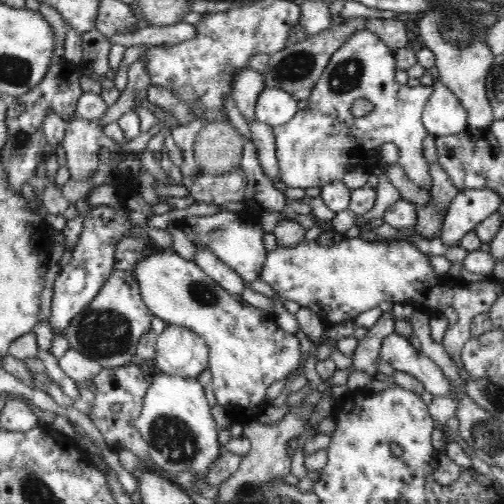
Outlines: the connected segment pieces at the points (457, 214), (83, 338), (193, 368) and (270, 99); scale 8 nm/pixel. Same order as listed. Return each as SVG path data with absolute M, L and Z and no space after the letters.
M490 188L460 191L445 214L440 240L448 246L459 246L459 240L499 210L503 197Z
M114 270L100 292L70 321L68 344L102 365L102 368L124 366L131 362L141 336L151 329L153 314L140 296L133 270Z
M167 324L158 335L155 359L164 374L196 378L209 368L209 348L205 338L192 329Z
M265 87L255 104L256 118L273 128L287 124L299 111L296 102L285 90Z

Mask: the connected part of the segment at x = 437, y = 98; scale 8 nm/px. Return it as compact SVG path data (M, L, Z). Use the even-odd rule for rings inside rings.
M436 80L434 92L430 95L428 102L423 108L423 126L428 130L430 135L435 137L458 134L468 127L467 112L456 95L444 86L439 80Z

